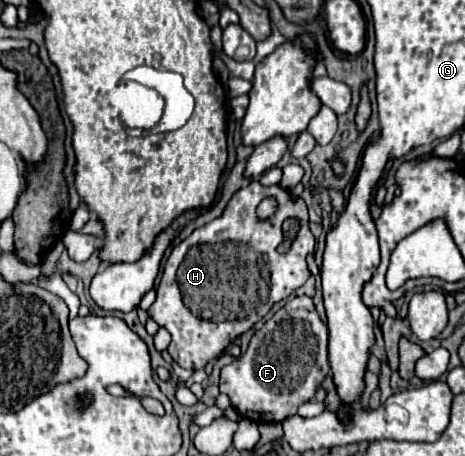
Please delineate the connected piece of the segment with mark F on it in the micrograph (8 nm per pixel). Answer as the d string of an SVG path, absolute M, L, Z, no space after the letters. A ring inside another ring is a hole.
M302 295L302 297L294 297L290 299L284 307L280 307L272 319L266 321L266 333L262 337L262 345L258 349L258 353L246 353L236 357L230 365L222 367L220 373L220 393L226 393L232 401L232 407L238 411L240 417L250 419L254 423L266 423L266 421L284 421L286 417L296 415L298 407L306 401L312 399L312 395L316 393L316 389L320 387L320 383L324 381L324 377L330 371L328 365L328 329L322 323L322 319L316 313L316 307L312 303L312 297Z

